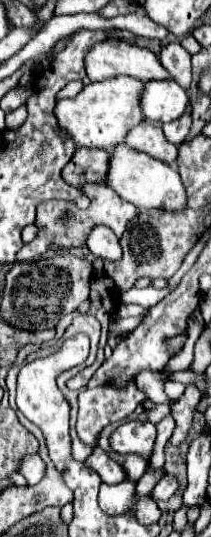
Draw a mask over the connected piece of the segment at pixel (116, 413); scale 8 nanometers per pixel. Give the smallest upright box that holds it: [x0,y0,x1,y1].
[79,381,145,447]

